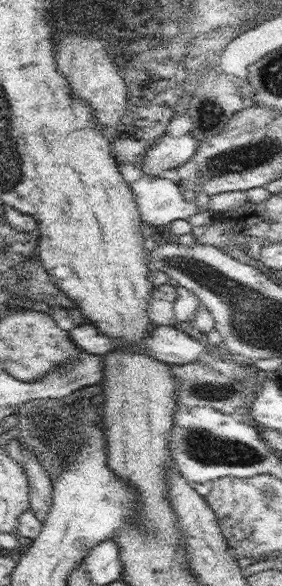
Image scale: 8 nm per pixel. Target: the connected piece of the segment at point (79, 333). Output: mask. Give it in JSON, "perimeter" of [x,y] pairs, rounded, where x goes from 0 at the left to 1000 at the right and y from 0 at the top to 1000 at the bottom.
{"perimeter":[[[319,549],[305,556],[284,556],[284,560],[262,560],[248,567],[252,580],[262,584],[277,596],[301,597],[319,604],[376,606],[383,601],[397,601],[415,590],[443,587],[415,577],[397,577],[362,570],[344,556],[319,556]]]}

